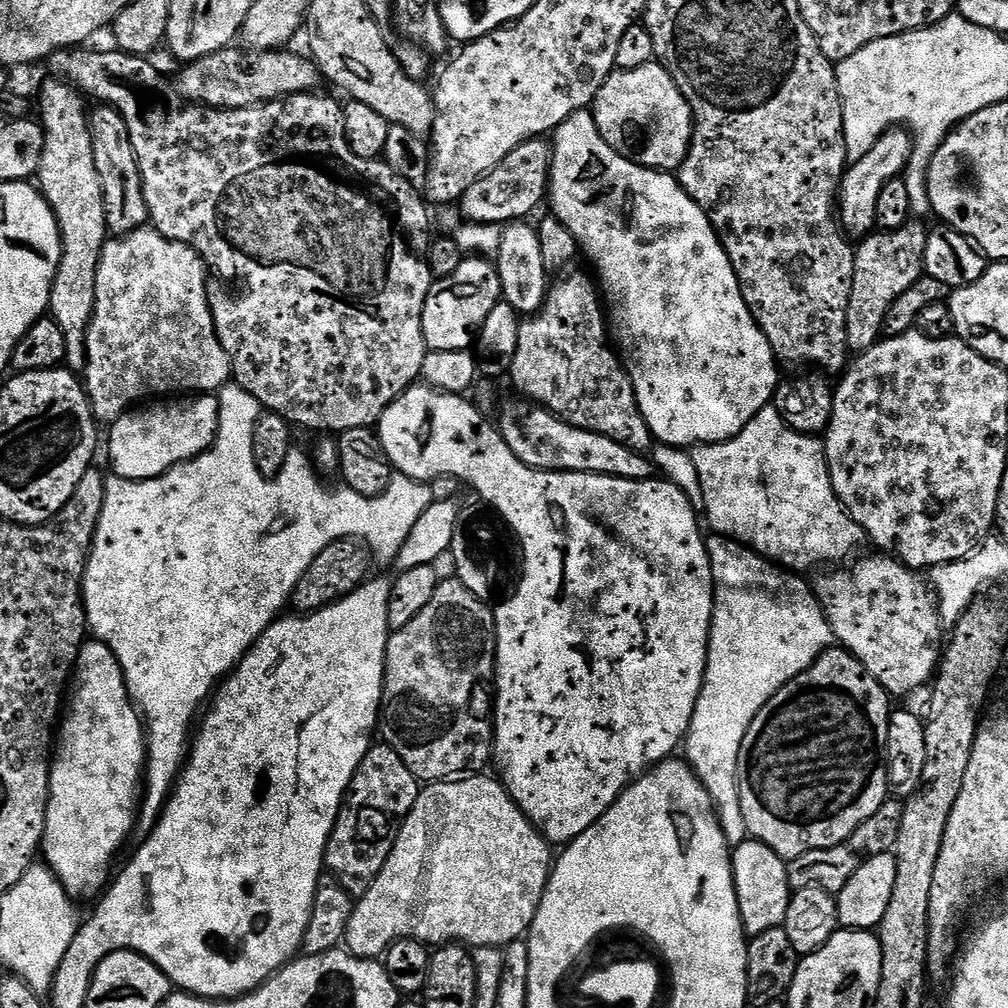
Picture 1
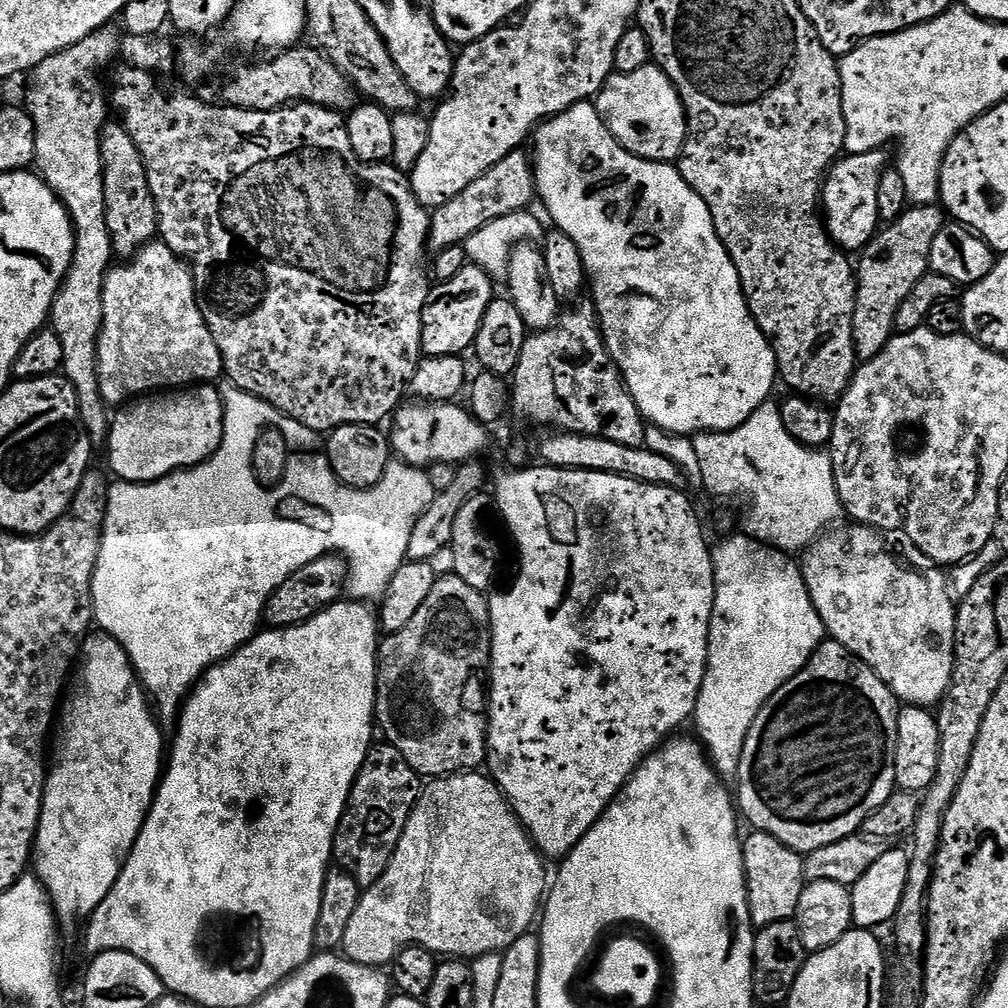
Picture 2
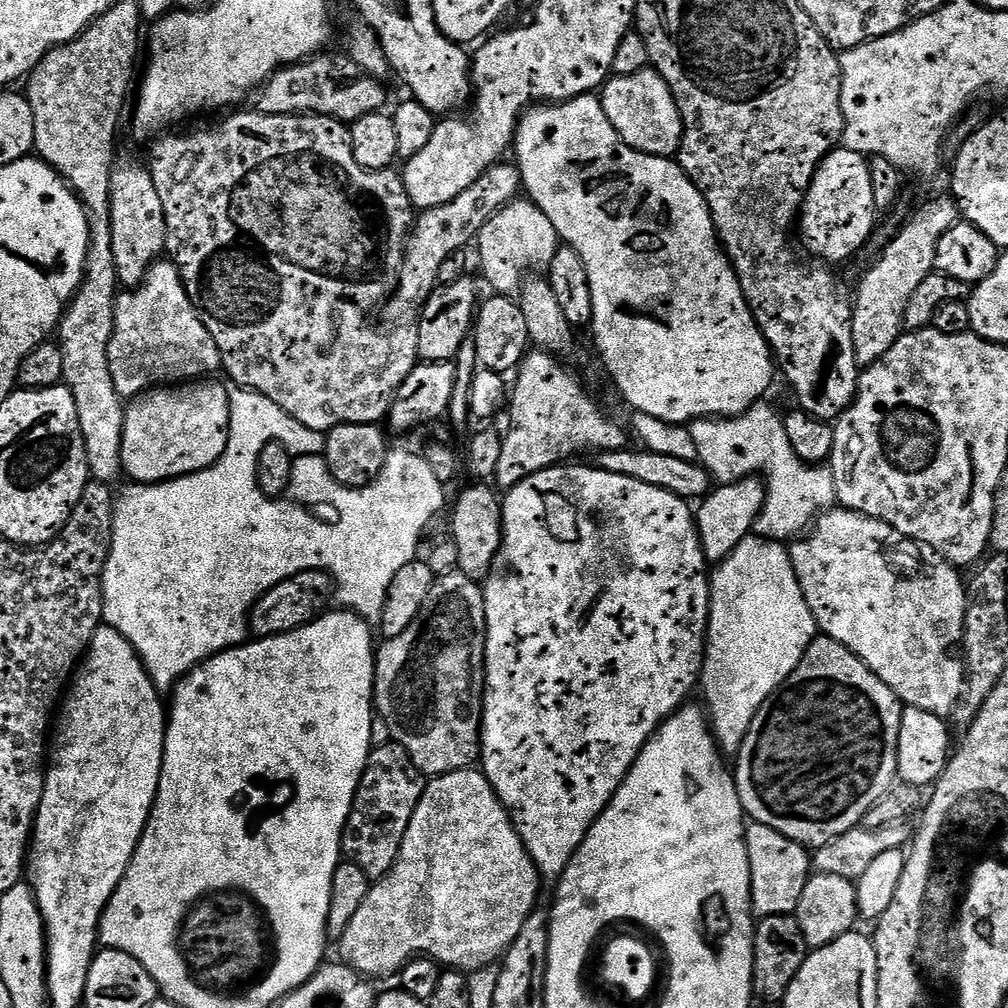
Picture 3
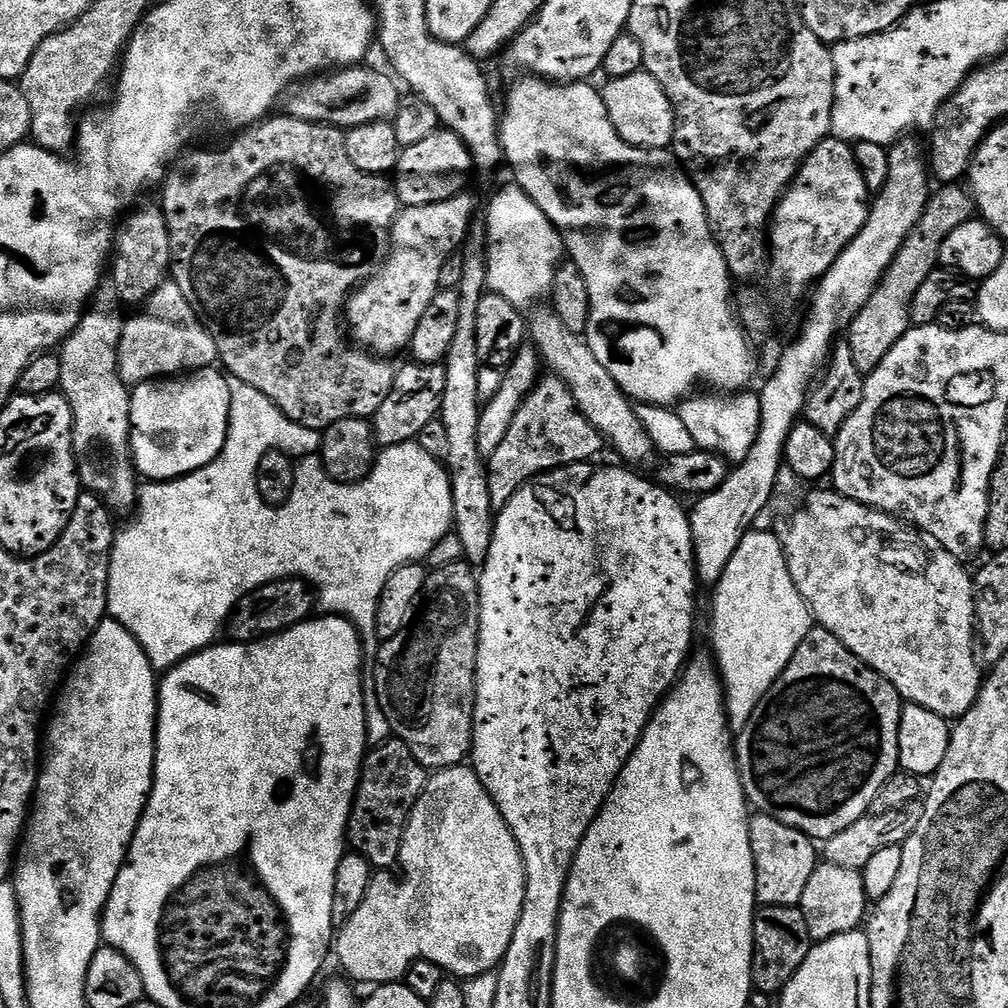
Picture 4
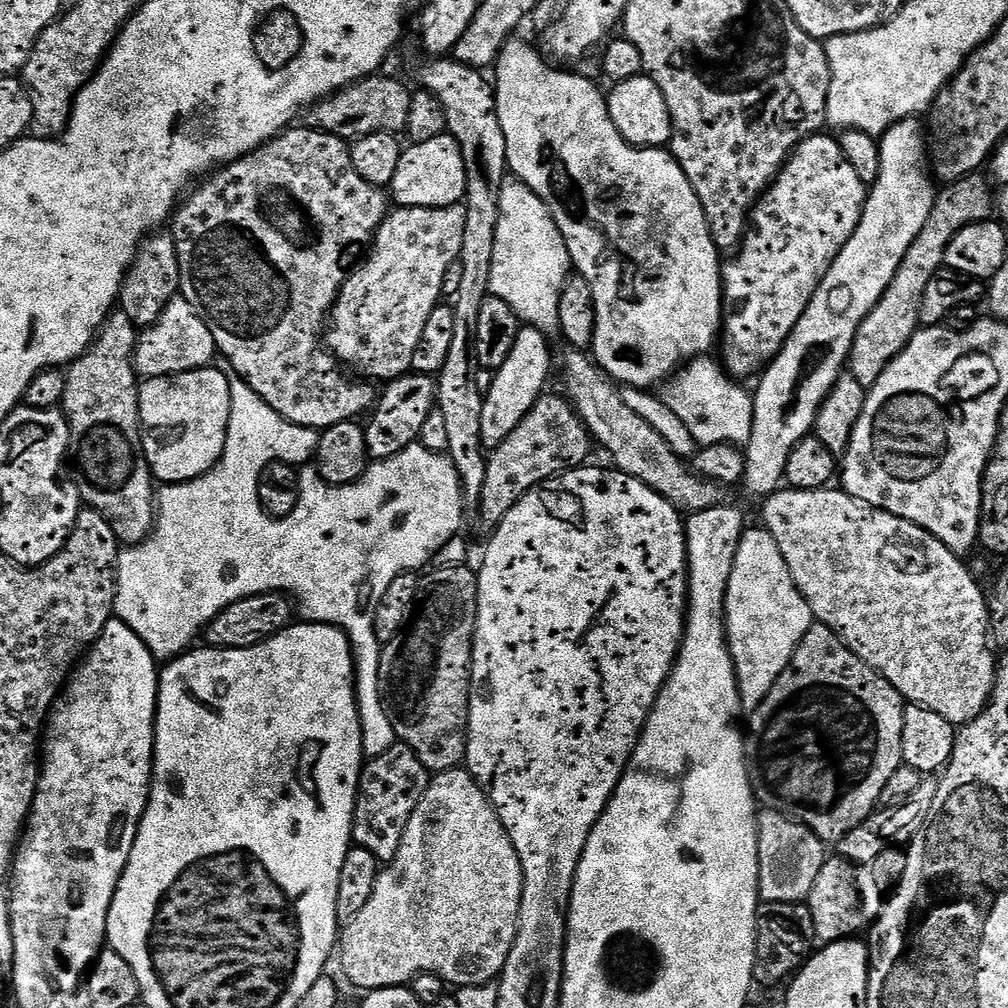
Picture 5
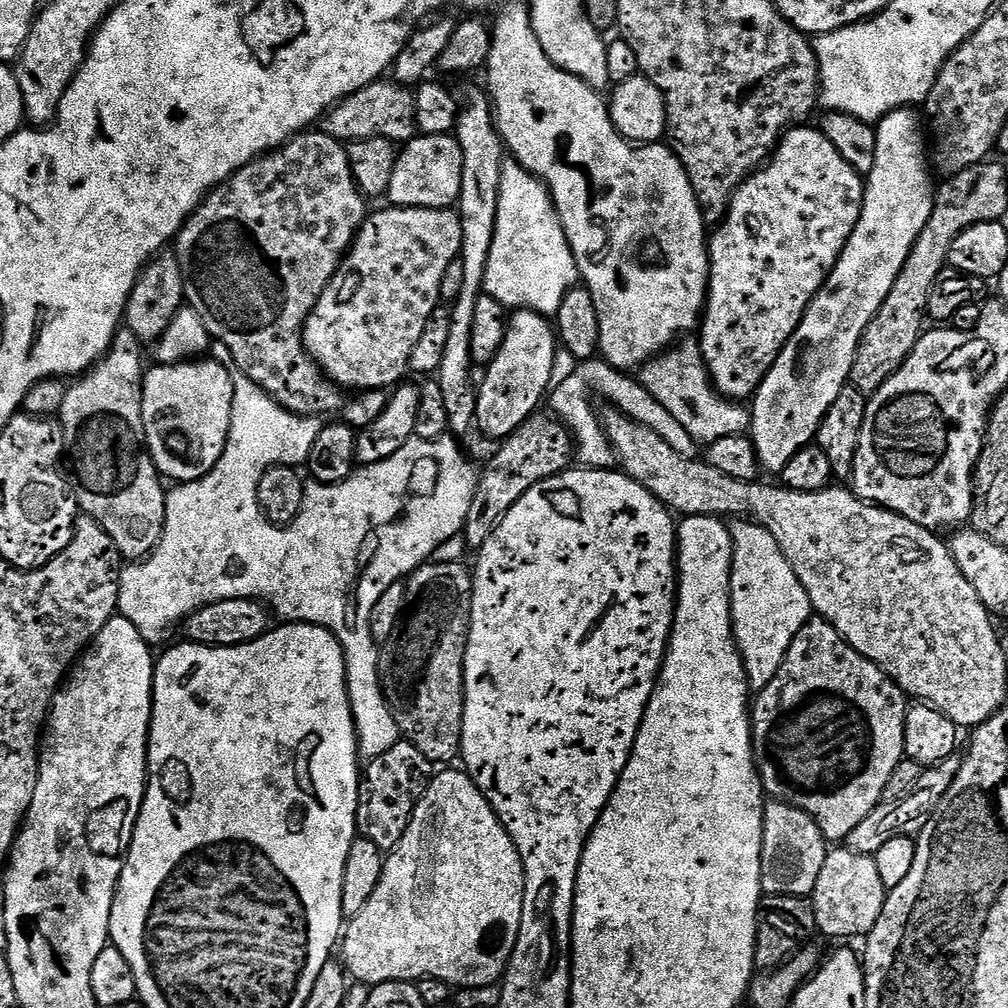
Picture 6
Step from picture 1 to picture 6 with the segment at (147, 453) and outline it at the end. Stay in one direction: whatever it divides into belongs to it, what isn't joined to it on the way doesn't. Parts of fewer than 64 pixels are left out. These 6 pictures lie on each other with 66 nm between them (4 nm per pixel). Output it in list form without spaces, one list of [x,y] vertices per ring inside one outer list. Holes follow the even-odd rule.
[[[197,358],[182,364],[156,364],[145,371],[142,422],[161,477],[188,484],[202,479],[222,458],[234,402],[234,382],[228,366],[215,358]]]

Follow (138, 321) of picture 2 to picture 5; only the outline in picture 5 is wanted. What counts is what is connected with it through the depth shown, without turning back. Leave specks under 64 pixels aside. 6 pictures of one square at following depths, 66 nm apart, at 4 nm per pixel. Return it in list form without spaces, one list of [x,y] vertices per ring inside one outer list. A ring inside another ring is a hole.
[[[177,298],[168,303],[158,322],[139,333],[135,362],[141,377],[177,376],[179,372],[209,367],[217,356],[214,334],[210,334],[206,322],[202,322],[190,302]]]

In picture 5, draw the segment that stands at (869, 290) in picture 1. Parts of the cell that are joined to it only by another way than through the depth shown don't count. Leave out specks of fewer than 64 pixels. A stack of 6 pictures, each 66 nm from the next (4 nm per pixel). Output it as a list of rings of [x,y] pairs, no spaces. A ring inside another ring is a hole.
[[[984,174],[964,176],[958,182],[945,184],[937,191],[934,210],[930,210],[930,218],[926,218],[926,226],[914,238],[910,250],[902,258],[902,266],[898,266],[898,274],[886,286],[880,301],[866,314],[862,326],[858,326],[858,334],[854,334],[852,349],[848,355],[847,371],[864,389],[870,389],[878,378],[882,378],[882,370],[902,354],[902,350],[912,341],[912,335],[921,327],[920,307],[922,294],[926,294],[926,286],[930,286],[930,278],[945,267],[944,255],[946,246],[967,224],[977,224],[989,219],[994,212],[994,188],[989,177]]]

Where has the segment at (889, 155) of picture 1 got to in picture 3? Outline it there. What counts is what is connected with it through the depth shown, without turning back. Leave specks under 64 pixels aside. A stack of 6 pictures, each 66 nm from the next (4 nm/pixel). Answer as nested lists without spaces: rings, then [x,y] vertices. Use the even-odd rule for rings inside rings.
[[[837,146],[818,166],[798,217],[798,233],[804,239],[809,257],[828,266],[837,266],[850,259],[871,238],[878,213],[874,206],[874,190],[870,187],[869,163],[869,157],[861,152]]]

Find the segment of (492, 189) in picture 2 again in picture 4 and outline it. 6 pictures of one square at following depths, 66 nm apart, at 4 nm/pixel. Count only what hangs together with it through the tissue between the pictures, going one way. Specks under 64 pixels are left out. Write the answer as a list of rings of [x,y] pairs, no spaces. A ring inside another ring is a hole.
[[[457,194],[437,204],[401,207],[392,227],[392,251],[388,253],[388,261],[348,298],[346,328],[359,347],[381,358],[392,358],[395,352],[403,348],[405,351],[411,345],[422,314],[426,314],[430,302],[434,302],[437,292],[441,291],[442,266],[461,251],[468,239],[476,200],[464,195]]]

